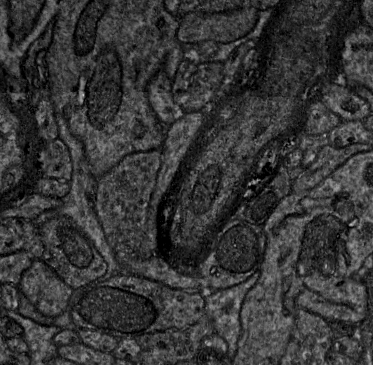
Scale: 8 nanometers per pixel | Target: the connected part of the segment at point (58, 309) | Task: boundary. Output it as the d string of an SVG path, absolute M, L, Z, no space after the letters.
M41 259L33 260L18 289L45 316L56 317L67 307L73 290Z

